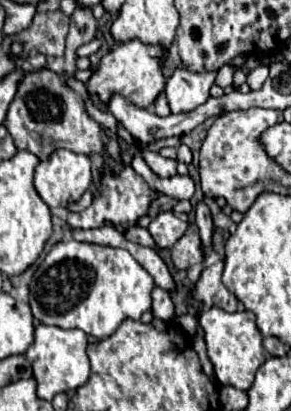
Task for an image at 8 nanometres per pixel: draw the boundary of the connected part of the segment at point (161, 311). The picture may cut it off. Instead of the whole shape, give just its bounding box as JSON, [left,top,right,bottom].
[153,287,175,321]

